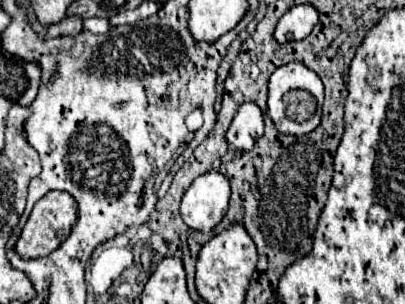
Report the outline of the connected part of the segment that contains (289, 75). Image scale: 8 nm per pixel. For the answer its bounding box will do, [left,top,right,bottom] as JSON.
[267,62,323,136]

